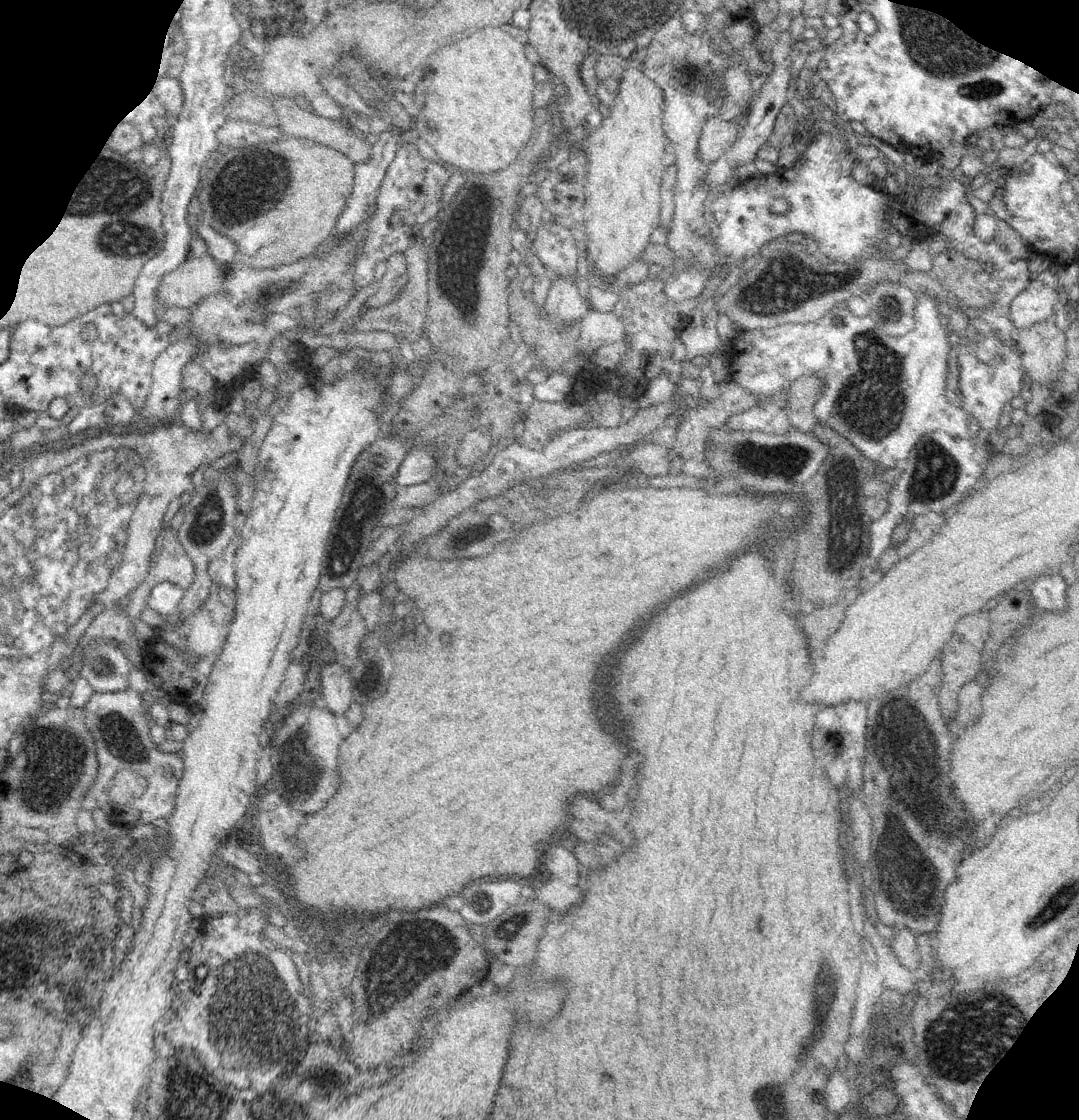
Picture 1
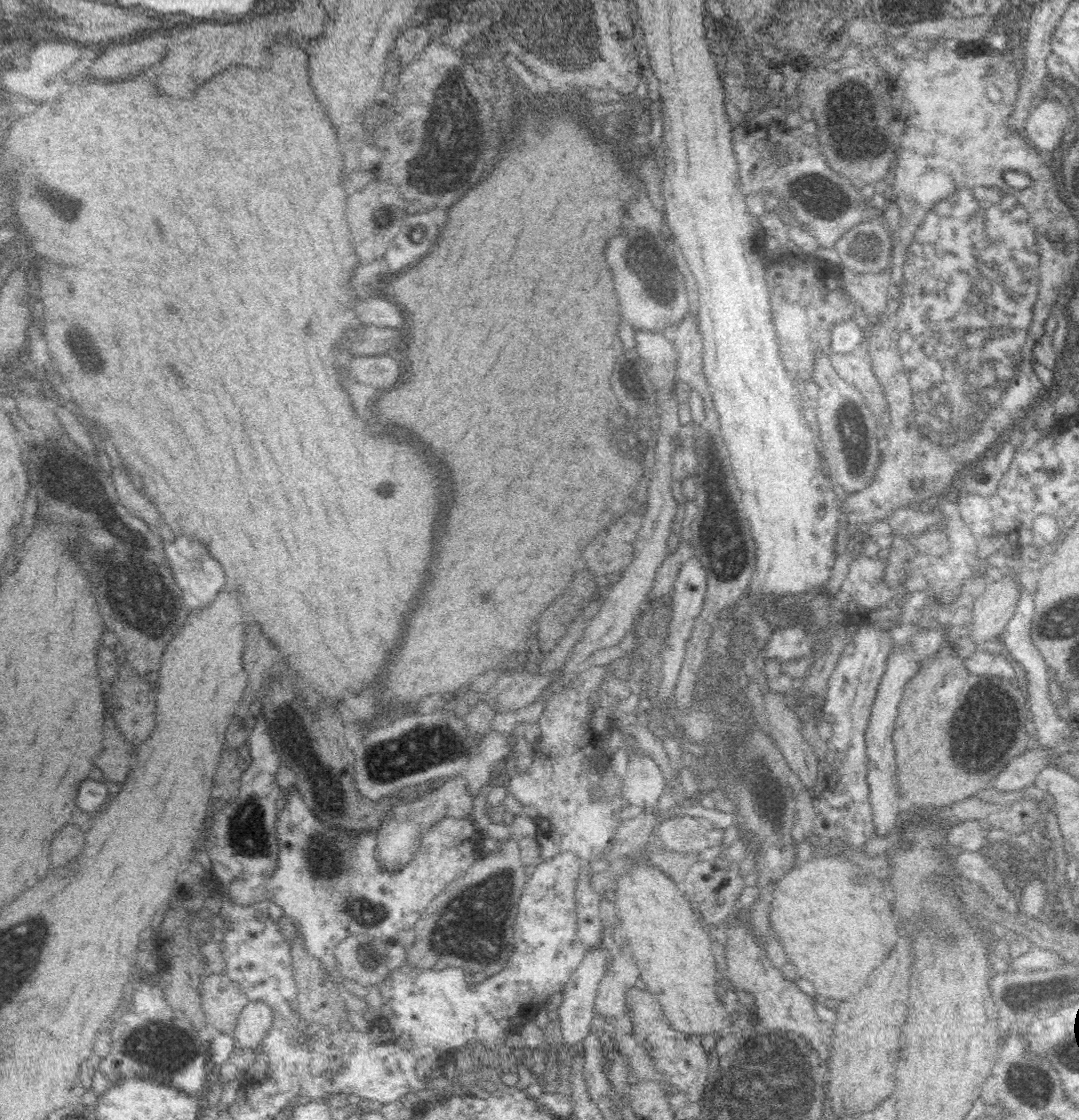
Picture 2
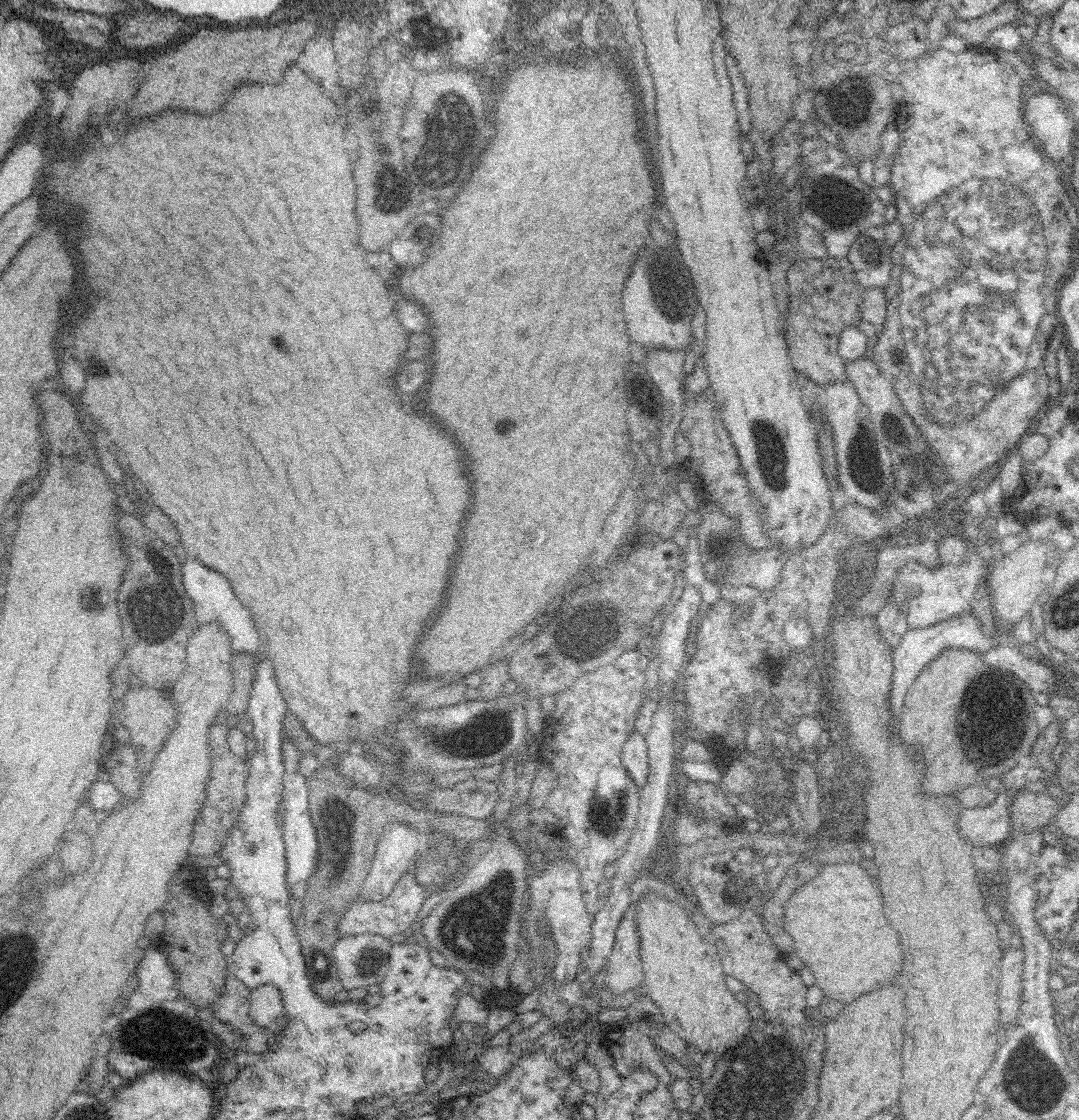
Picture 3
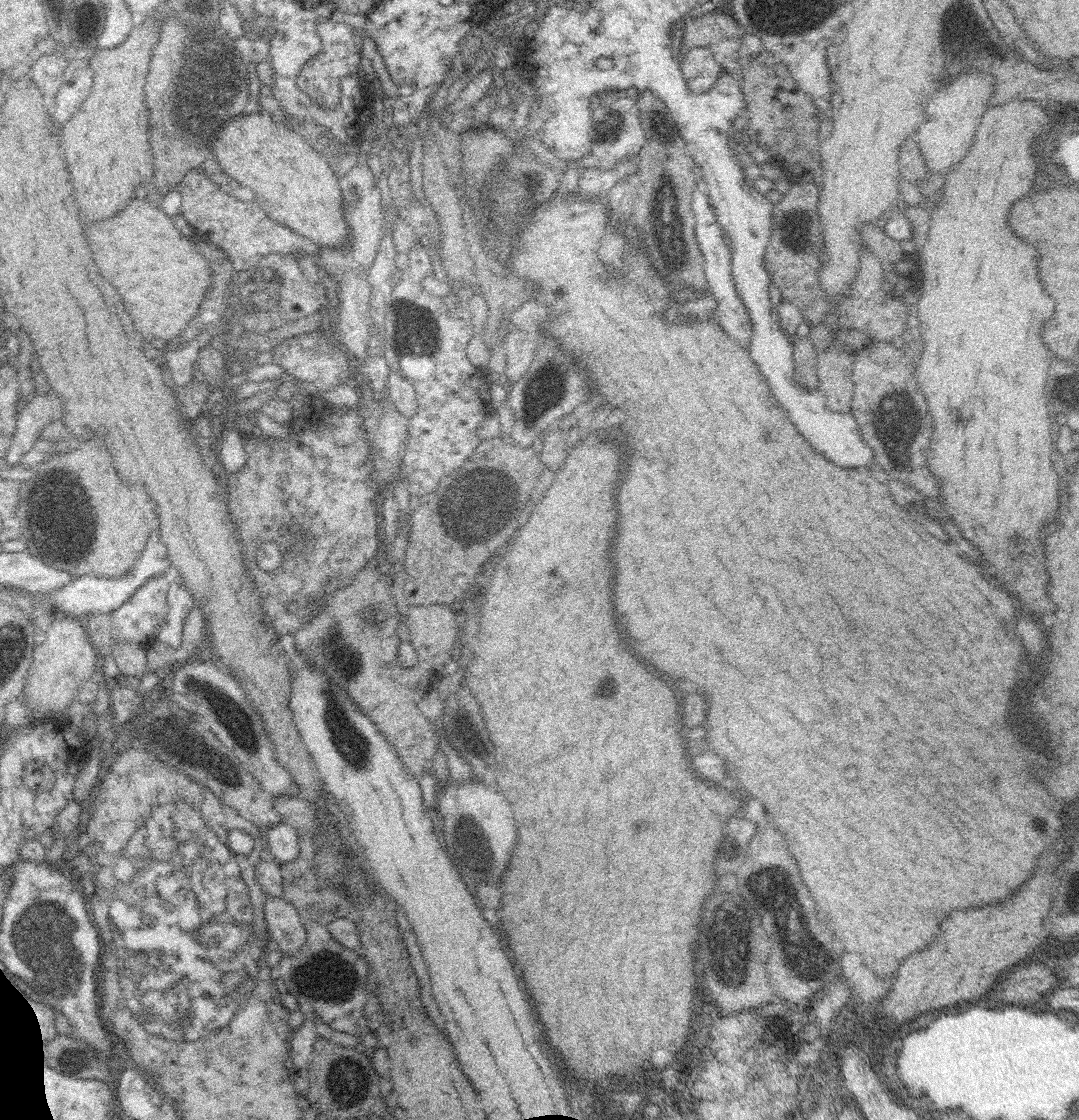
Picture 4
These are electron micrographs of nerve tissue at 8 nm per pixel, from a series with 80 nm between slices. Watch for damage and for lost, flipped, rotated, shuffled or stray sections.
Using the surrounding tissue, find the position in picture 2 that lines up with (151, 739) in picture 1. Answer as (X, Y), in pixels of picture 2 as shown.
(782, 208)

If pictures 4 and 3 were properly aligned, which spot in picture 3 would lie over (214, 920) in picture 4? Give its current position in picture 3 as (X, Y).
(941, 287)

